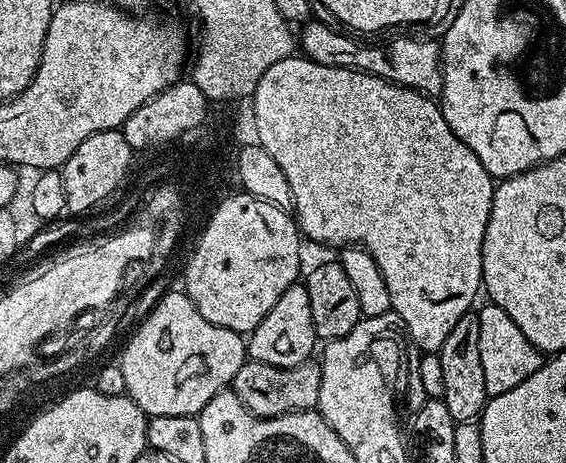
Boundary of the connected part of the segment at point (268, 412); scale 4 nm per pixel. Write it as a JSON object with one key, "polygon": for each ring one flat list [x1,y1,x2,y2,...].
{"polygon":[[245,360,242,368,238,368,230,388,252,414,257,414,259,418,273,418,295,410,316,410,318,388,322,388,322,372,312,360,294,368,280,368,274,364]]}

